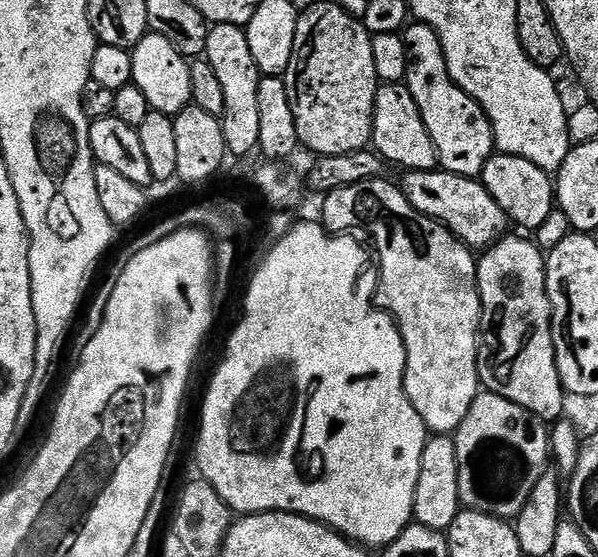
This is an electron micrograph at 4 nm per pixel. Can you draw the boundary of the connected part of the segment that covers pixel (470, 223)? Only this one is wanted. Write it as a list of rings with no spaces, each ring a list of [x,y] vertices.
[[[443,169],[426,171],[407,170],[400,180],[400,188],[409,203],[421,214],[441,222],[464,245],[471,250],[482,251],[494,244],[507,232],[506,212],[488,195],[481,180],[458,176]]]

